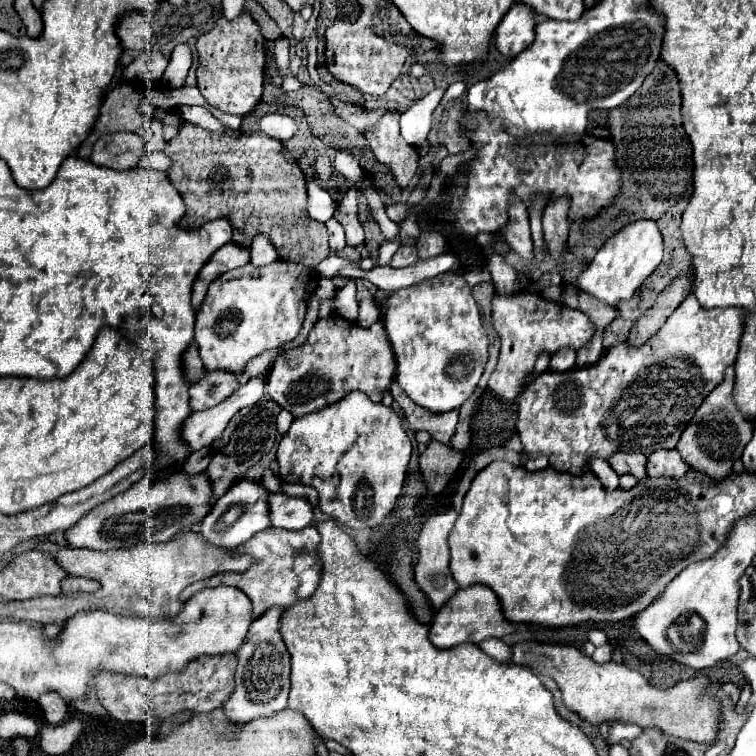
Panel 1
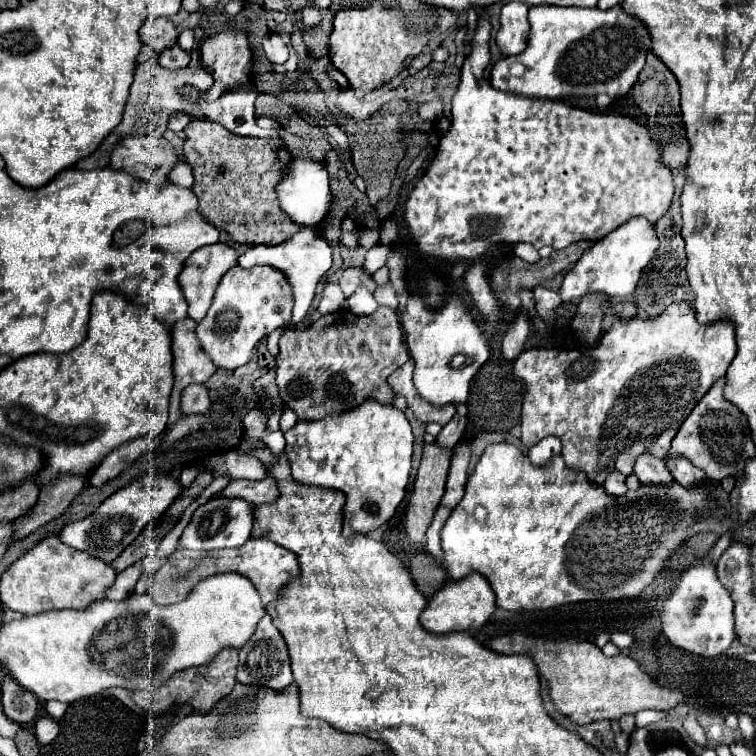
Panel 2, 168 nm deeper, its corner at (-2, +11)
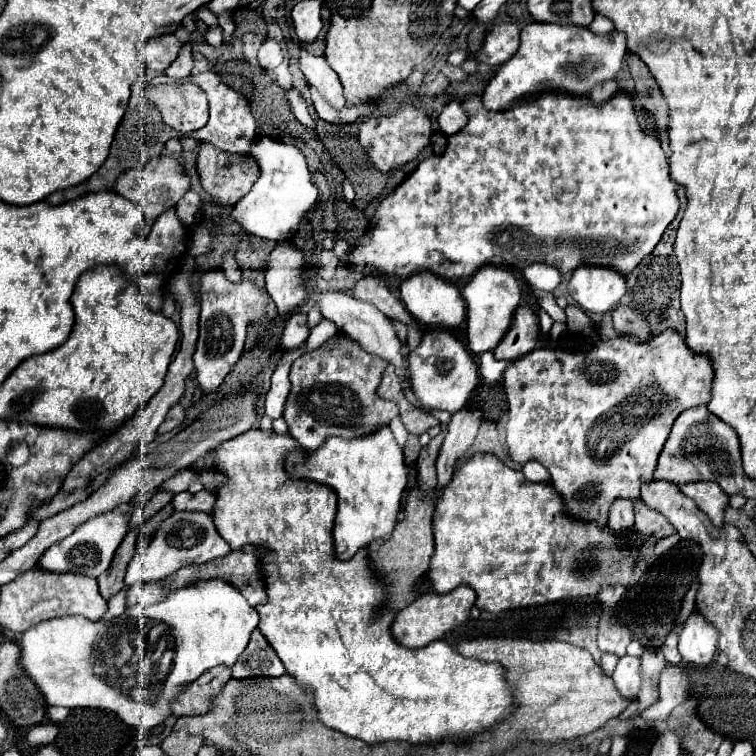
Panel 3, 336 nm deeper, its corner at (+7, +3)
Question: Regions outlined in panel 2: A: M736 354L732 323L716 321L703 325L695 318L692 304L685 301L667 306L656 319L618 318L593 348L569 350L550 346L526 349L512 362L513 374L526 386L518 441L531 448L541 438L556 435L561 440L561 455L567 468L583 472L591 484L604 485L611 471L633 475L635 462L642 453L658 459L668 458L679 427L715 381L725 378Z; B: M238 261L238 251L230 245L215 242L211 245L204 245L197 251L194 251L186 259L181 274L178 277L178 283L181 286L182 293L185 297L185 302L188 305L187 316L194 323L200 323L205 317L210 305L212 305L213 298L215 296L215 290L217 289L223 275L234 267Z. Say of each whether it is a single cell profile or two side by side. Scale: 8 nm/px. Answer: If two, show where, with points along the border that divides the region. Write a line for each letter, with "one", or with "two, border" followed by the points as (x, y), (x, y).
A: one
B: one

